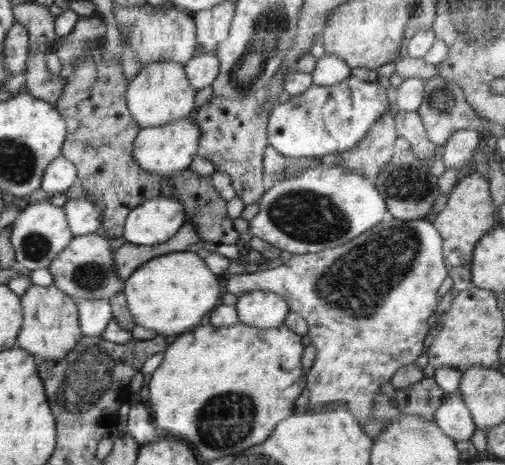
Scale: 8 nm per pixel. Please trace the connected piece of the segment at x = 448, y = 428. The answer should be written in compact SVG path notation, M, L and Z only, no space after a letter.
M451 397L437 408L433 420L445 435L456 442L467 441L475 432L476 425L461 397Z

